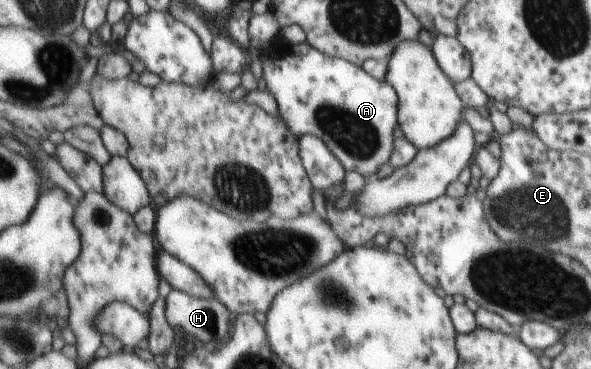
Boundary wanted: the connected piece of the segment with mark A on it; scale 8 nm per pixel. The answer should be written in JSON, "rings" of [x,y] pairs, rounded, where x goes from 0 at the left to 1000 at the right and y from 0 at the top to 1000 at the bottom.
{"rings":[[[464,100],[452,136],[438,154],[442,206],[448,241],[462,255],[470,312],[501,366],[531,363],[541,374],[555,407],[579,444],[582,466],[606,466],[623,485],[636,474],[636,461],[662,423],[663,358],[670,347],[673,263],[668,241],[648,217],[636,217],[619,201],[607,176],[592,173],[577,157],[548,152],[540,133],[528,130],[518,111],[492,119],[479,103]]]}

